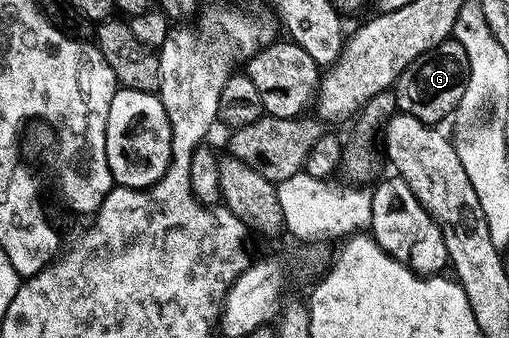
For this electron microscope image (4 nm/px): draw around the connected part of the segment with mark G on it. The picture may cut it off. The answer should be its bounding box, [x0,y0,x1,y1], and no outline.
[395,39,470,125]

